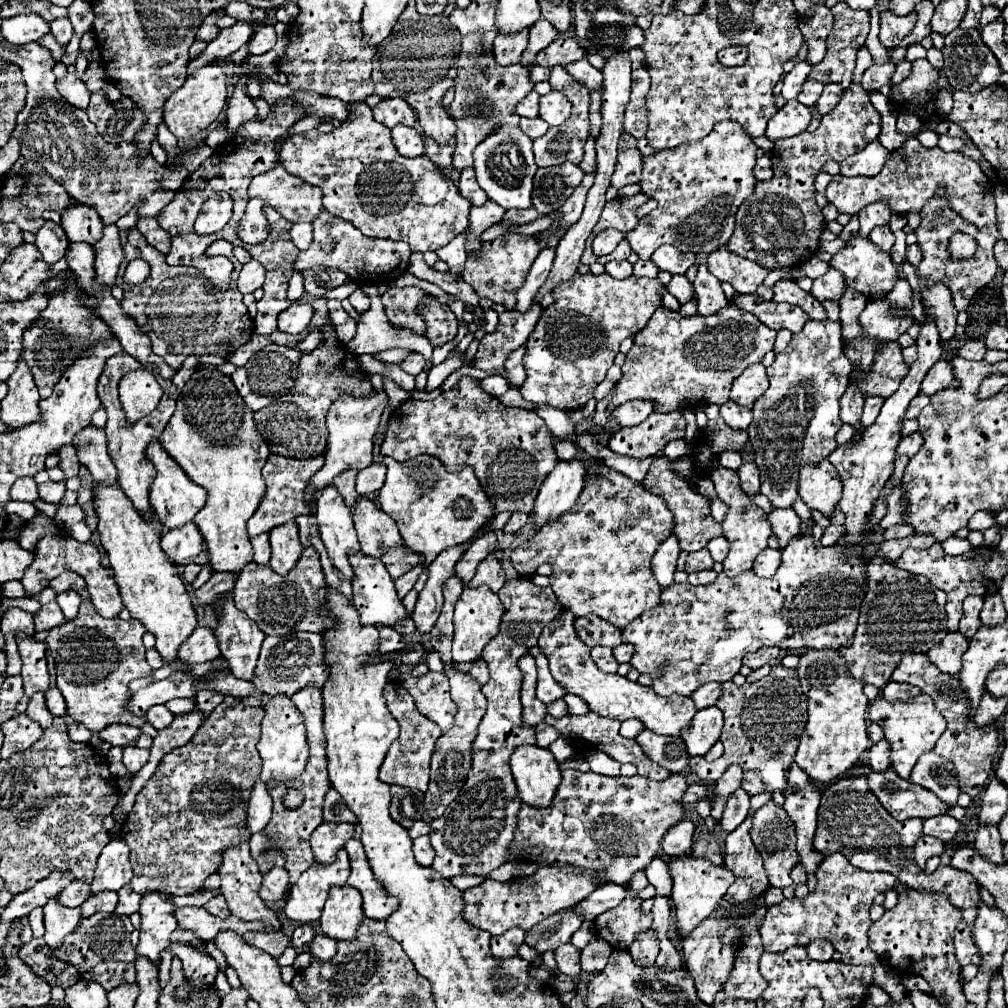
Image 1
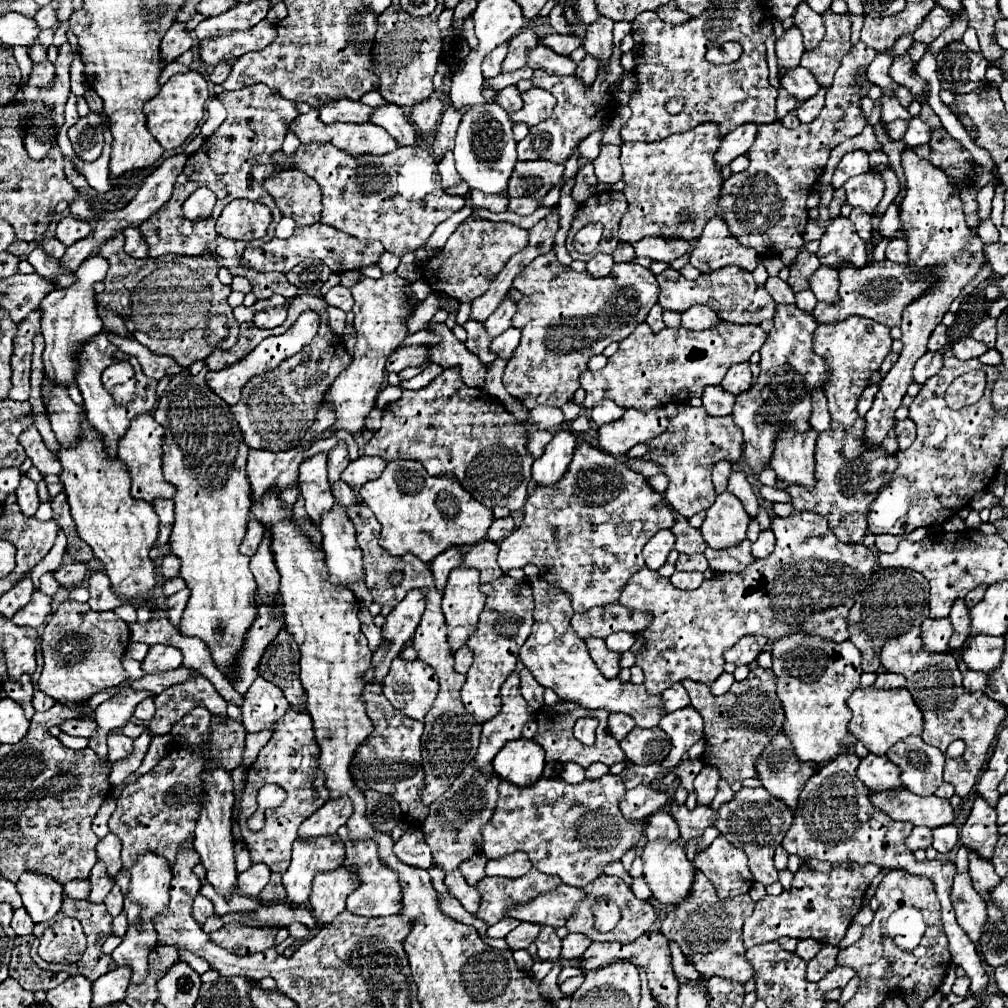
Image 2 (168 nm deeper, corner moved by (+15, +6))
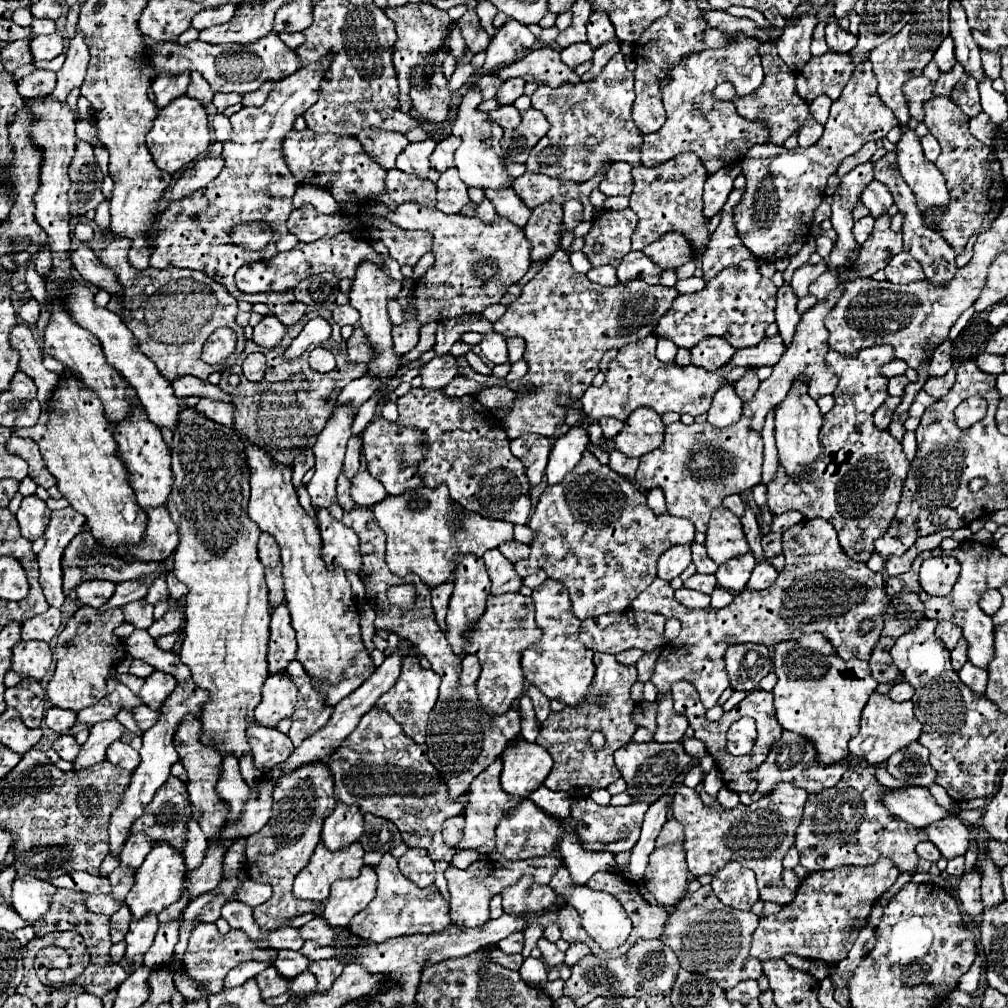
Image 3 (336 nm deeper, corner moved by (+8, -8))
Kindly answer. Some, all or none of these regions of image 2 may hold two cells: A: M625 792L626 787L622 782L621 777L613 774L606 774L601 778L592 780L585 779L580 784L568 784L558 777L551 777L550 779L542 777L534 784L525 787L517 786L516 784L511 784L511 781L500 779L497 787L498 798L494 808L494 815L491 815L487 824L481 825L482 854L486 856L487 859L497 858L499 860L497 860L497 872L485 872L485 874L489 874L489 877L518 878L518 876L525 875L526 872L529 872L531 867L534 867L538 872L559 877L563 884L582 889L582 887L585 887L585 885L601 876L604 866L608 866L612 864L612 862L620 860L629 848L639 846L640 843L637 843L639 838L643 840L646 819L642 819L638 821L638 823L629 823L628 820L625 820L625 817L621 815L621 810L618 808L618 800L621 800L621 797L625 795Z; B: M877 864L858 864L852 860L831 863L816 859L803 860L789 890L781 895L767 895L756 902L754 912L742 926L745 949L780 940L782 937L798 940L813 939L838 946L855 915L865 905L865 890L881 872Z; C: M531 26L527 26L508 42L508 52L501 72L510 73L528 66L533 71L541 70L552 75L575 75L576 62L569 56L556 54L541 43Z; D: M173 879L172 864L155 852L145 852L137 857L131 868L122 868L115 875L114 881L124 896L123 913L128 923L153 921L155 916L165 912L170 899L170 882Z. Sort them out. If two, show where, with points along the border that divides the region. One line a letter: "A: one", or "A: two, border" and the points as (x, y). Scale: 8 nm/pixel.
A: two, border (498, 858), (501, 855), (519, 850), (524, 853), (532, 866)
B: one
C: two, border (539, 41), (527, 52), (526, 64)
D: one

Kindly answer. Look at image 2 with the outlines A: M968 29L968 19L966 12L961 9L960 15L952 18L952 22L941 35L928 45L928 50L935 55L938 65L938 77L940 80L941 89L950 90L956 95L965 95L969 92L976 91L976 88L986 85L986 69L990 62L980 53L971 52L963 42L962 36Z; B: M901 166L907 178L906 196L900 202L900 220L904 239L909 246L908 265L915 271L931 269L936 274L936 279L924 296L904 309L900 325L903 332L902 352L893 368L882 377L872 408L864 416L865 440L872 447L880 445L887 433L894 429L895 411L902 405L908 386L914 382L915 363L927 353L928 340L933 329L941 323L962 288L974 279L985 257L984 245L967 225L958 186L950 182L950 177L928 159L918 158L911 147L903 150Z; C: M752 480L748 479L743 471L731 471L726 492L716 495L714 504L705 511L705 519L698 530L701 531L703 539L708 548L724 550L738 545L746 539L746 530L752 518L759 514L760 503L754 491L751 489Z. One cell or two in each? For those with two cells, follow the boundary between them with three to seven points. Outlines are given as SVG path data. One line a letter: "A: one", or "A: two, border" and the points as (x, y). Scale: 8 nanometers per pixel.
A: two, border (959, 41), (952, 41), (935, 55)
B: one
C: two, border (726, 492), (729, 491), (740, 502), (744, 512), (751, 519)

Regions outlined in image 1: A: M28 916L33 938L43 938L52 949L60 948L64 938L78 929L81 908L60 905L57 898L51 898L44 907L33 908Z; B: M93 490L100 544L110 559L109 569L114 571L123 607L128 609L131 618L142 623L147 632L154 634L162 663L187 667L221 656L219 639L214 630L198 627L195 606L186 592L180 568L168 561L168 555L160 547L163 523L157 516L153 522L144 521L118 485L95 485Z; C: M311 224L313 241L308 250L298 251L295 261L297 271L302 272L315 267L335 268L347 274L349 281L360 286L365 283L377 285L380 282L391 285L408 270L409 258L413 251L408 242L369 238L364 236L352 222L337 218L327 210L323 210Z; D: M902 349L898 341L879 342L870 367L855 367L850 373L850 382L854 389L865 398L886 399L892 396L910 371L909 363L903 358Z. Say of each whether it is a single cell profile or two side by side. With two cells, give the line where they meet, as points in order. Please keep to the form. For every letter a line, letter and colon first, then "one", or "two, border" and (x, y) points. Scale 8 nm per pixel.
A: two, border (43, 907), (43, 922), (43, 937)
B: two, border (197, 626), (178, 649), (178, 655), (191, 663)
C: one
D: one

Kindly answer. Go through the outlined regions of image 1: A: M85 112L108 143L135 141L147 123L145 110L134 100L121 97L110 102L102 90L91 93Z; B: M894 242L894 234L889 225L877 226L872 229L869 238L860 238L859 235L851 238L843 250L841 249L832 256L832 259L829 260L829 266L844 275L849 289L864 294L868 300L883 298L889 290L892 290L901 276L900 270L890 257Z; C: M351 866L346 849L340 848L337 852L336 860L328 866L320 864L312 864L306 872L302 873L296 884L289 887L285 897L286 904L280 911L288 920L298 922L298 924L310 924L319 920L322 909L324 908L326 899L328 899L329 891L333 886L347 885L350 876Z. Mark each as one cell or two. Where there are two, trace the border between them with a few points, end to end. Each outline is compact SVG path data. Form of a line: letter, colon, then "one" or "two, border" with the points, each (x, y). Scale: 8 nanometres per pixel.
A: one
B: two, border (869, 238), (879, 249), (889, 253)
C: one

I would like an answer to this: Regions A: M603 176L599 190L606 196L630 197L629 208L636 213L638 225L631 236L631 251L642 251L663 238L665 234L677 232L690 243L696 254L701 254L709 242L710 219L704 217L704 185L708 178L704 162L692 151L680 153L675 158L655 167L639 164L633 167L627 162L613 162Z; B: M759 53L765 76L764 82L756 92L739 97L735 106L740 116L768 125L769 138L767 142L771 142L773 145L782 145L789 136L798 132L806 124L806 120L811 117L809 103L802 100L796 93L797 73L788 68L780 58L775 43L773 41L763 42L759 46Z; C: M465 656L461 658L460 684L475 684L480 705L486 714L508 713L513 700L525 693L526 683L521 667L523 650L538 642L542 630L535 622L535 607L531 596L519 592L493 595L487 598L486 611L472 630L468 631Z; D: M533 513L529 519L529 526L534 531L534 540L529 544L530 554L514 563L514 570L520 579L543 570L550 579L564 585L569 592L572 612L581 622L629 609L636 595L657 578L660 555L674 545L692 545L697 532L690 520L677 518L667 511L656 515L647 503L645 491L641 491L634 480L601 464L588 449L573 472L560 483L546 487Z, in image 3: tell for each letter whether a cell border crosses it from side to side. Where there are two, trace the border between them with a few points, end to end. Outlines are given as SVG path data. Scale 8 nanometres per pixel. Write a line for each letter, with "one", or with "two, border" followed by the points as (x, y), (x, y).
A: two, border (632, 166), (630, 170), (632, 181), (630, 196)
B: one
C: two, border (465, 655), (472, 654), (479, 661), (480, 672), (475, 683)
D: one

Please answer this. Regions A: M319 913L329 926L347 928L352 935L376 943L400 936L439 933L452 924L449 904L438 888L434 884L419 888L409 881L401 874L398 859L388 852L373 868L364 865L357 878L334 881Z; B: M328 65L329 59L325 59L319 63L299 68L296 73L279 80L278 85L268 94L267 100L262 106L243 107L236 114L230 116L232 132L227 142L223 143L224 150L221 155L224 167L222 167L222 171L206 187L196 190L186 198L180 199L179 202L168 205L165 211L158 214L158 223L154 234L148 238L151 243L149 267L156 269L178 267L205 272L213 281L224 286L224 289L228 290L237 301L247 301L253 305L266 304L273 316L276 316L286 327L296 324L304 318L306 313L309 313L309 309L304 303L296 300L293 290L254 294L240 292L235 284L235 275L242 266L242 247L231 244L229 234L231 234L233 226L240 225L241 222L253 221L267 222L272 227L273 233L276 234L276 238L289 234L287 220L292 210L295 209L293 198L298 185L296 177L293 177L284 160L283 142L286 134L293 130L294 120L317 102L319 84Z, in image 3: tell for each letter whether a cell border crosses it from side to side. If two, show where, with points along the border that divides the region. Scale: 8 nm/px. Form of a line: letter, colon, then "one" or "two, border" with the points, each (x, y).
A: two, border (373, 868), (376, 874), (375, 893), (368, 903), (349, 920), (347, 927)
B: one

